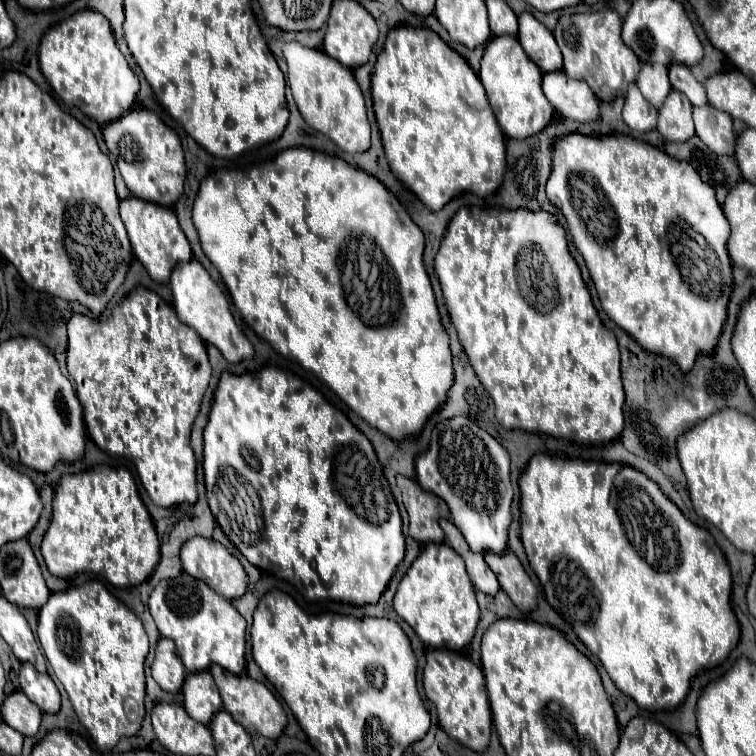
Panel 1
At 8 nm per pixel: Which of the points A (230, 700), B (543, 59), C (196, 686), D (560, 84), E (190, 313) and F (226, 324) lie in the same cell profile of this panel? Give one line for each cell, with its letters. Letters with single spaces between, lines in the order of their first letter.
A
B
C
D
E F

